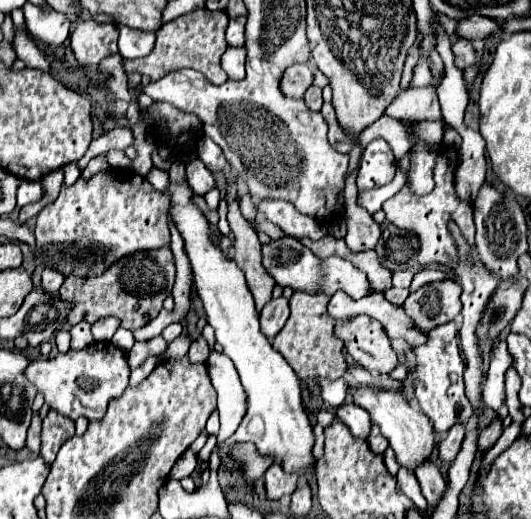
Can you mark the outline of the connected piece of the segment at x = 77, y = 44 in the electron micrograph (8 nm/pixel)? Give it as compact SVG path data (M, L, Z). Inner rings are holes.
M82 21L70 35L70 45L80 65L98 65L104 57L118 53L118 31L114 25Z

